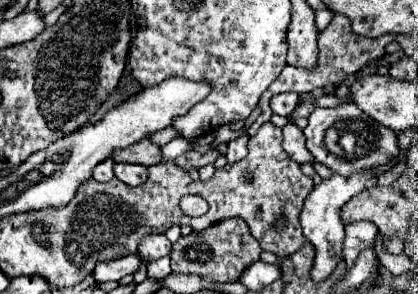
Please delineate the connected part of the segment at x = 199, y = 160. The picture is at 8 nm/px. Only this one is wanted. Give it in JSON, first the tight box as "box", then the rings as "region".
{"box":[175,148,219,170],"region":[[[209,148],[209,152],[205,152],[205,154],[189,150],[189,152],[181,154],[179,158],[175,158],[175,164],[181,166],[181,168],[185,168],[185,170],[189,170],[189,168],[201,168],[205,164],[213,164],[217,160],[217,156],[219,156],[217,148]]]}

